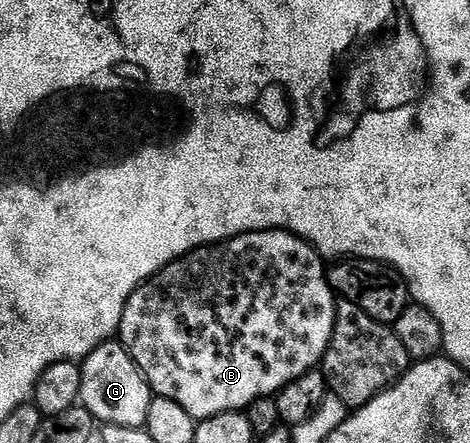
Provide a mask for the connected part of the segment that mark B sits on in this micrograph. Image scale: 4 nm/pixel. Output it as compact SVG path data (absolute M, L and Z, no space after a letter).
M285 230L245 232L220 244L196 248L187 256L173 260L167 268L161 268L151 280L146 281L130 295L118 327L120 342L125 345L127 352L137 362L138 369L150 383L151 393L180 402L180 406L184 406L195 420L207 420L216 414L249 409L250 405L258 400L277 397L293 380L315 371L321 365L326 351L330 349L330 339L334 333L336 293L330 286L327 265L322 264L325 264L324 257L315 250L309 240Z

